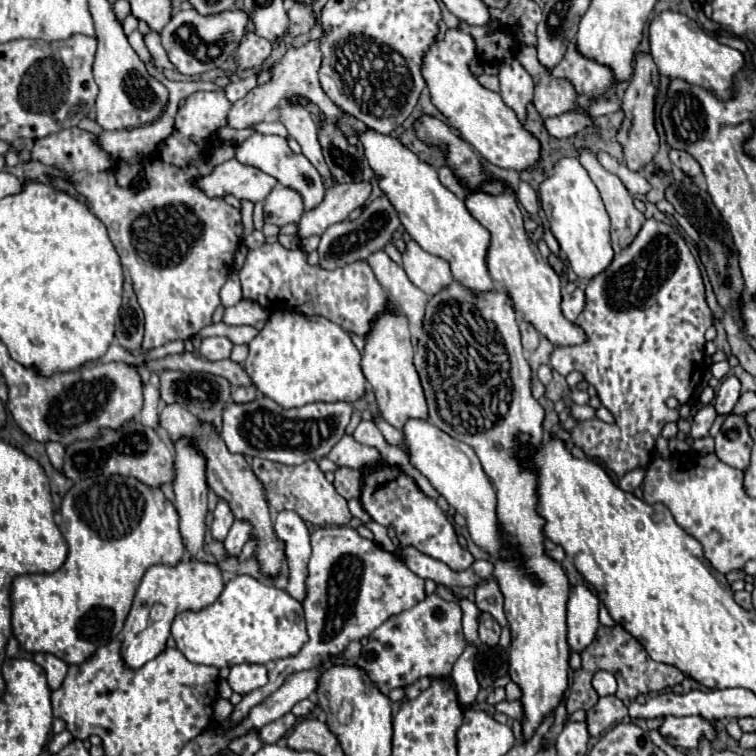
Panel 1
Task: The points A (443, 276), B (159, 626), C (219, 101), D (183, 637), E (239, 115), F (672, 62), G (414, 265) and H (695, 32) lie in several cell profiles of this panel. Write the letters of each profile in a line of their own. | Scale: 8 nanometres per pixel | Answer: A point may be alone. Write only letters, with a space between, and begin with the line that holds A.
A G
B
C
D
E
F H

